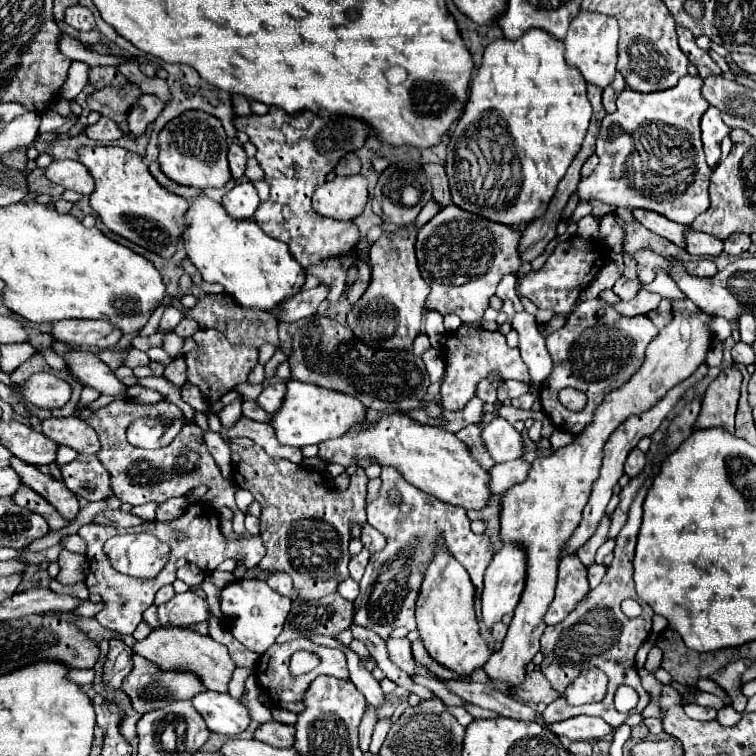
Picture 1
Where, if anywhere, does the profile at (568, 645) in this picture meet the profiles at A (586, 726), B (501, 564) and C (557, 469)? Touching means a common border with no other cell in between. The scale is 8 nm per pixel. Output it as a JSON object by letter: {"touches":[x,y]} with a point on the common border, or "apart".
{"A":{"touches":[585,715]},"B":"apart","C":{"touches":[540,638]}}

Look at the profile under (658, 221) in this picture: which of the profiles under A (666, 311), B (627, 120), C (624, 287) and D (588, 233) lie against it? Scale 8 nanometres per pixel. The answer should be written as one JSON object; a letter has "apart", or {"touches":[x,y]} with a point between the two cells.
{"A":"apart","B":{"touches":[662,215]},"C":"apart","D":"apart"}

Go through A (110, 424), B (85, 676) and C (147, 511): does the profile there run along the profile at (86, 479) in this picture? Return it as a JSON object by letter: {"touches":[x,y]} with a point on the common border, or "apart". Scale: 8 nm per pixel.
{"A":{"touches":[107,471]},"B":"apart","C":"apart"}

